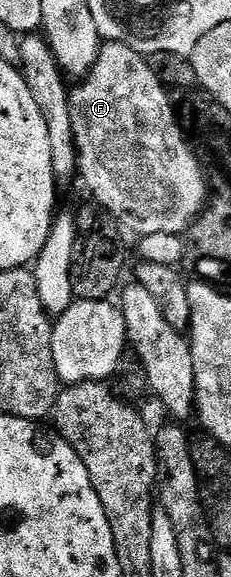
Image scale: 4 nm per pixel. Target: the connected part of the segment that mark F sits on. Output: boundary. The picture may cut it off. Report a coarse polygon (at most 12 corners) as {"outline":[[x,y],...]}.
{"outline":[[149,59],[70,88],[80,180],[123,229],[186,234],[208,177]]}

